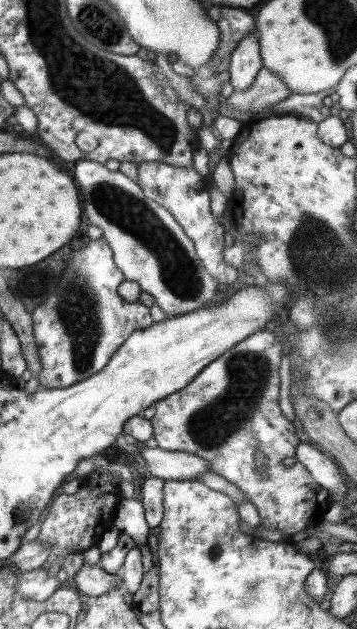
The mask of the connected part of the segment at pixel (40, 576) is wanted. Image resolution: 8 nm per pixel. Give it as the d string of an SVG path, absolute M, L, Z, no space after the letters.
M46 566L40 569L24 571L16 583L16 591L25 599L45 601L63 584L55 576L51 576Z

